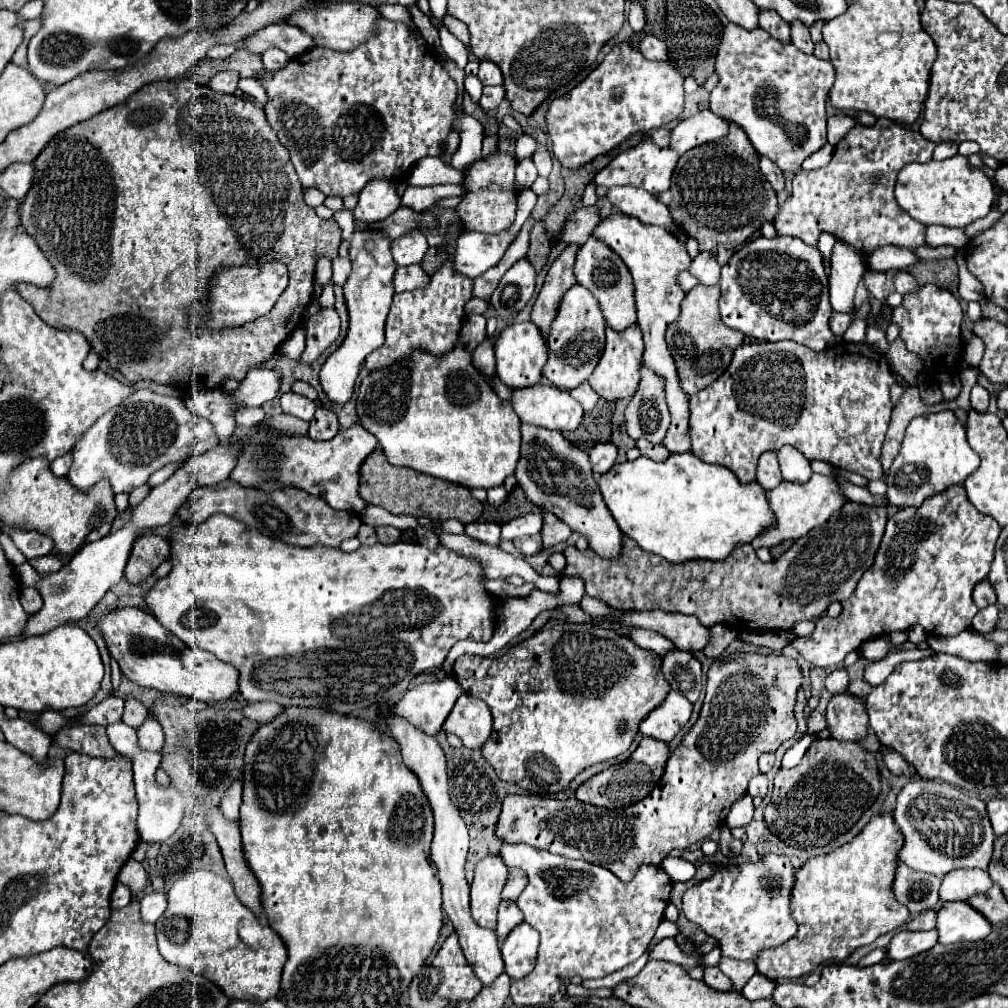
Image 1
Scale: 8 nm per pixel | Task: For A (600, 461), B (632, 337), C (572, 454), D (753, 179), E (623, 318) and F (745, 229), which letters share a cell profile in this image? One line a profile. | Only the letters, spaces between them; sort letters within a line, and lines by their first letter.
A
B
C
D F
E

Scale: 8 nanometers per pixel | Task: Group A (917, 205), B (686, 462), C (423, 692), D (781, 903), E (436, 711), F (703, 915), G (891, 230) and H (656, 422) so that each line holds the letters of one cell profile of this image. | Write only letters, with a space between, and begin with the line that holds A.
A
B
C E
D F
G
H

